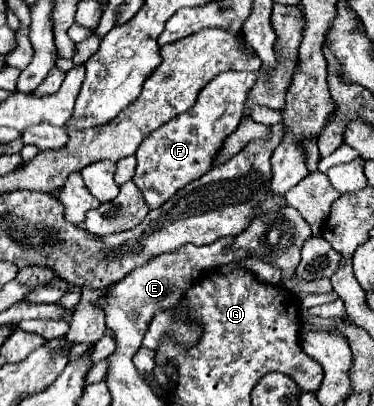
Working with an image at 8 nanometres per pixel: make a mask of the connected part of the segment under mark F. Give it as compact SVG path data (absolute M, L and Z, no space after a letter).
M224 72L218 74L200 94L196 104L184 114L174 116L162 128L154 130L136 150L138 166L134 174L134 184L142 192L148 208L160 208L170 196L174 196L188 182L200 178L212 168L216 152L222 148L224 140L238 128L242 120L242 110L250 86L254 86L254 72Z

